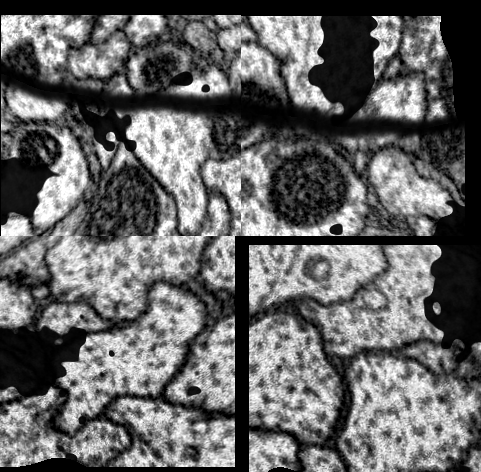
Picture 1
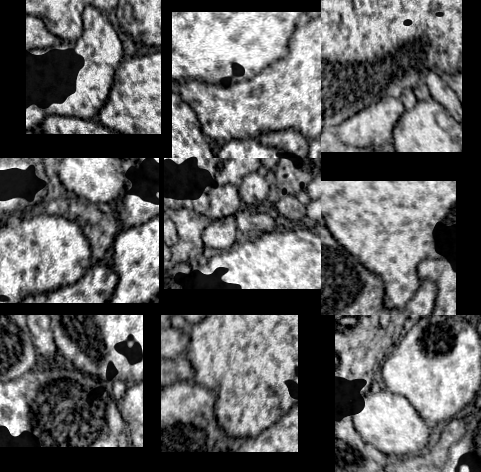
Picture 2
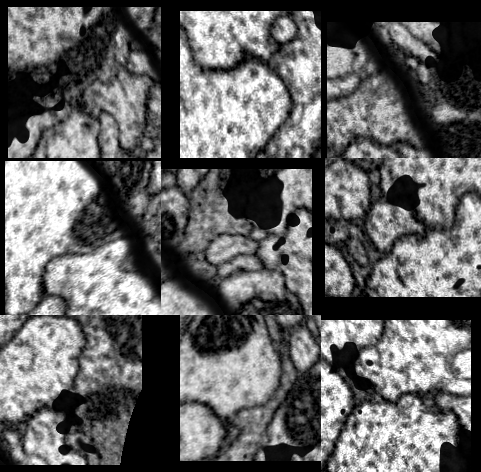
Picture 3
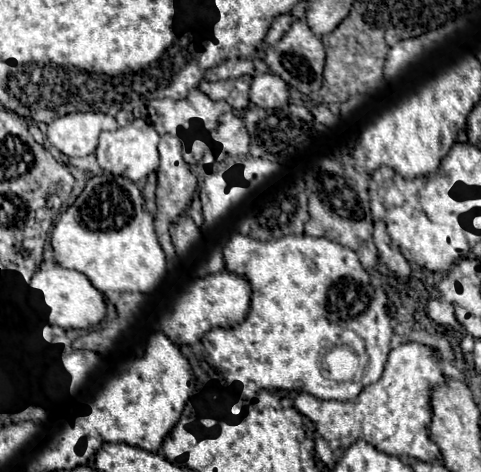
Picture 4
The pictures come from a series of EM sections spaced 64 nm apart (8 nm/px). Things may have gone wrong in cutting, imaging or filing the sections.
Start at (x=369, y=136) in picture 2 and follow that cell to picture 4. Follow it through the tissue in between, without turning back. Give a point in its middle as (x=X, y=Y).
(x=78, y=135)

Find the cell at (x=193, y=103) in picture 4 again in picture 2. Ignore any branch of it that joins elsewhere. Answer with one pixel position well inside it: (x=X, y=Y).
(x=191, y=226)

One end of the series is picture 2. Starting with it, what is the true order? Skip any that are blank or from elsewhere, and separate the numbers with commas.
2, 1, 3, 4

